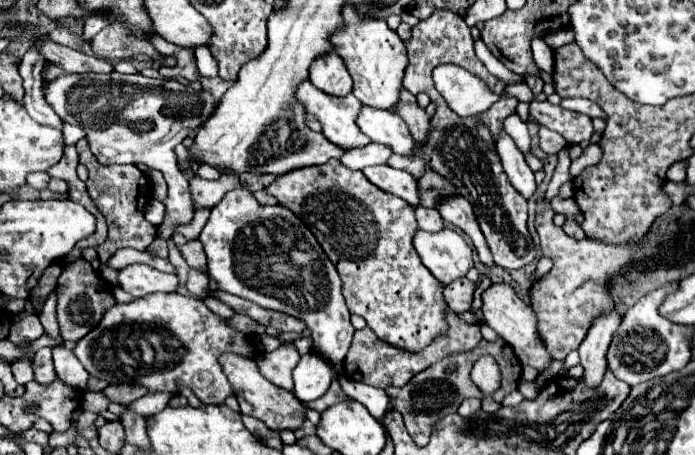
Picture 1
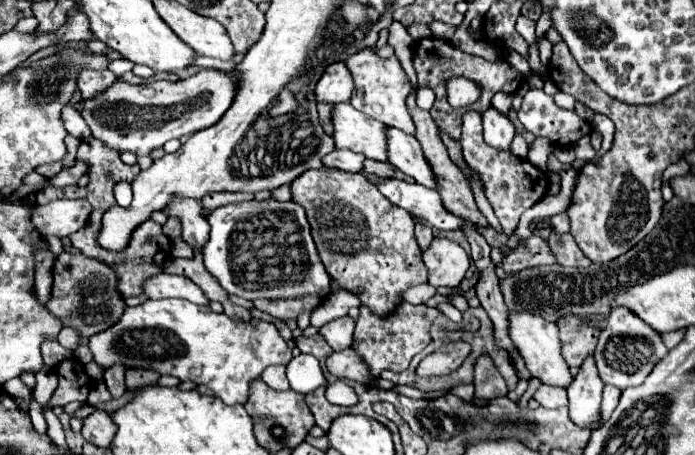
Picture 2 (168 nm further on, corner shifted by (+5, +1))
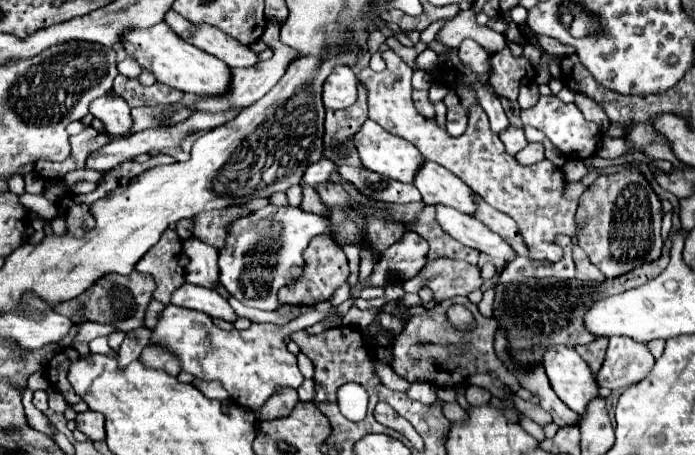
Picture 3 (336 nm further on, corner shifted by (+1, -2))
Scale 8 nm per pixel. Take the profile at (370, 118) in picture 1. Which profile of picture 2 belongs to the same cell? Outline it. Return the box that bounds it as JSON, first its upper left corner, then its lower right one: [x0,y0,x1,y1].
[388,128,436,188]

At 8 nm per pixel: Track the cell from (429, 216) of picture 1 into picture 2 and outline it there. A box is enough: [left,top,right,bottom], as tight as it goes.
[416,222,434,250]

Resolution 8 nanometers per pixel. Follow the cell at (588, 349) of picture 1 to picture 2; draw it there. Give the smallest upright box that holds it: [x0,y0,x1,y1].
[568,356,604,428]

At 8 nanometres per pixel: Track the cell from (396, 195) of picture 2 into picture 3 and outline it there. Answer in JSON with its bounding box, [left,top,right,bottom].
[436,205,516,263]

